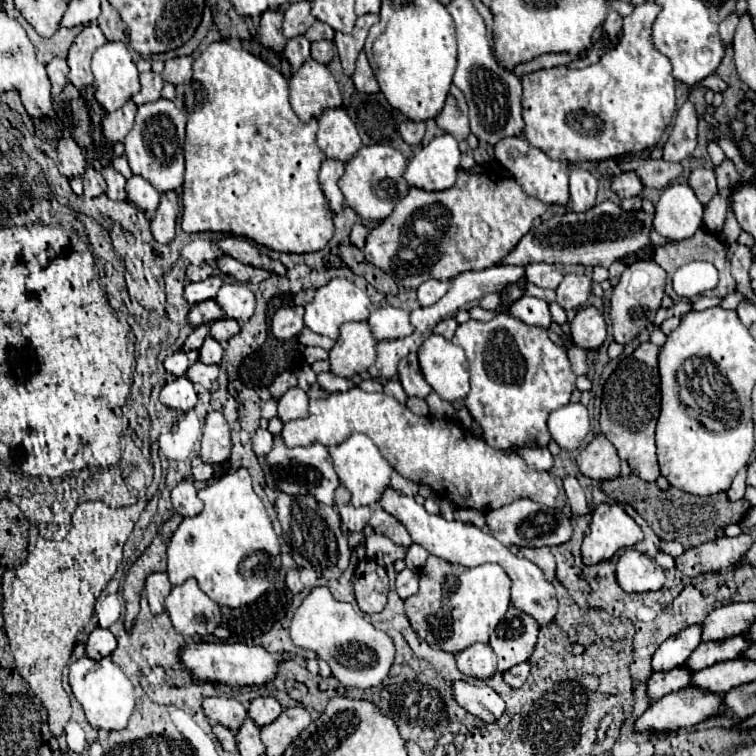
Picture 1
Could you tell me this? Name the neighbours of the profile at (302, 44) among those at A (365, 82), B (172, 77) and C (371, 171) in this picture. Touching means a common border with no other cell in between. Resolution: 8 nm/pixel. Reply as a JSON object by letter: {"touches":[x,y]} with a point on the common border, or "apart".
{"A":"apart","B":"apart","C":"apart"}

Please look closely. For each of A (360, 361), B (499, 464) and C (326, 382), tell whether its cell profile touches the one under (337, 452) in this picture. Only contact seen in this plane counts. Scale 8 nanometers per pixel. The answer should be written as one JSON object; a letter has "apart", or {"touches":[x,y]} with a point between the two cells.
{"A":"apart","B":{"touches":[373,442]},"C":"apart"}

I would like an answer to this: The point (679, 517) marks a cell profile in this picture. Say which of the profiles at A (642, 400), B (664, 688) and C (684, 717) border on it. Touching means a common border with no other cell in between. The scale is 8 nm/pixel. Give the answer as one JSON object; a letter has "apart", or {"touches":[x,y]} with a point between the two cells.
{"A":{"touches":[642,478]},"B":"apart","C":"apart"}

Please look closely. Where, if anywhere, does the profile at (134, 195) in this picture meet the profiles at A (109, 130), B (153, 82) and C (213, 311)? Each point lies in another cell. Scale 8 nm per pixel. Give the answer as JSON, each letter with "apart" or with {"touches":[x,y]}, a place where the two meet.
{"A":"apart","B":"apart","C":"apart"}

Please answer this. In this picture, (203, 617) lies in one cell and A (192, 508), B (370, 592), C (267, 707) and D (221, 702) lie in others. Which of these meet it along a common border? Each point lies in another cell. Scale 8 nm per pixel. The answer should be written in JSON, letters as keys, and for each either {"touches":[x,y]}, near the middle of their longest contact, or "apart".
{"A":"apart","B":"apart","C":"apart","D":"apart"}

